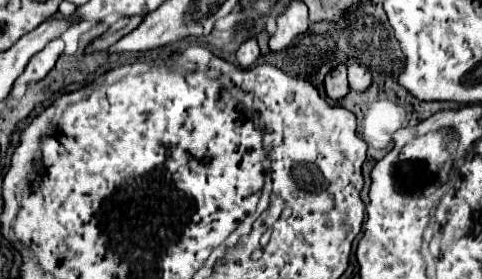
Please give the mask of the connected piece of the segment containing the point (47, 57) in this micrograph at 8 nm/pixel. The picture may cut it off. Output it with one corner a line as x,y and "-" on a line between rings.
61,38
51,40
51,44
47,44
47,48
39,50
35,56
31,56
25,72
17,78
17,82
29,84
29,82
39,82
41,78
45,78
47,72
55,66
55,62
57,62
59,54
63,52
63,48
65,48
65,44
63,44

